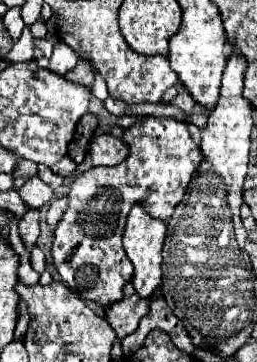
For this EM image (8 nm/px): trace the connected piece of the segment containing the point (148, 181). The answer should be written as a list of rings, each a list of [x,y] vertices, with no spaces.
[[[147,115],[125,129],[121,141],[129,147],[123,163],[115,167],[93,167],[73,181],[67,195],[69,205],[53,241],[53,263],[63,283],[81,299],[101,307],[121,301],[123,287],[133,277],[131,261],[127,261],[121,245],[131,207],[145,203],[145,211],[153,219],[169,223],[203,159],[187,125],[175,117]]]

